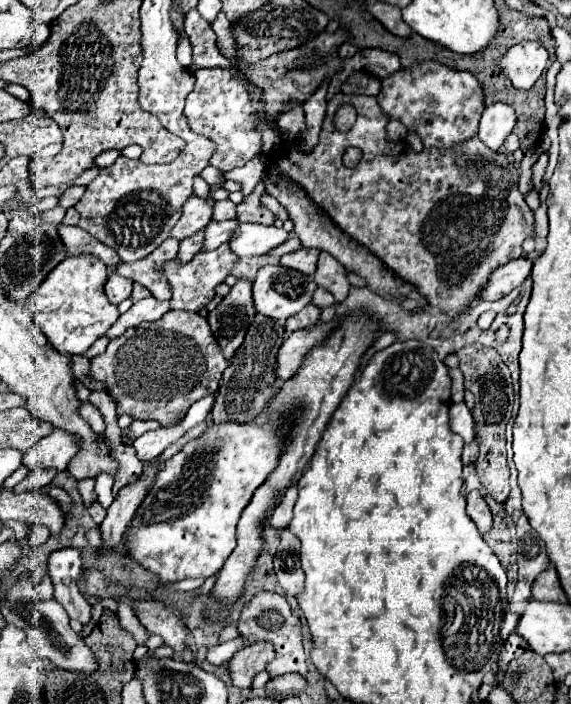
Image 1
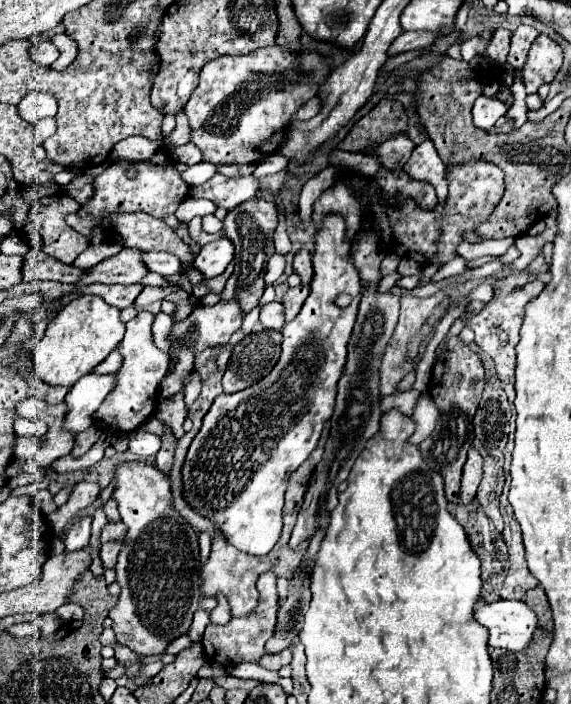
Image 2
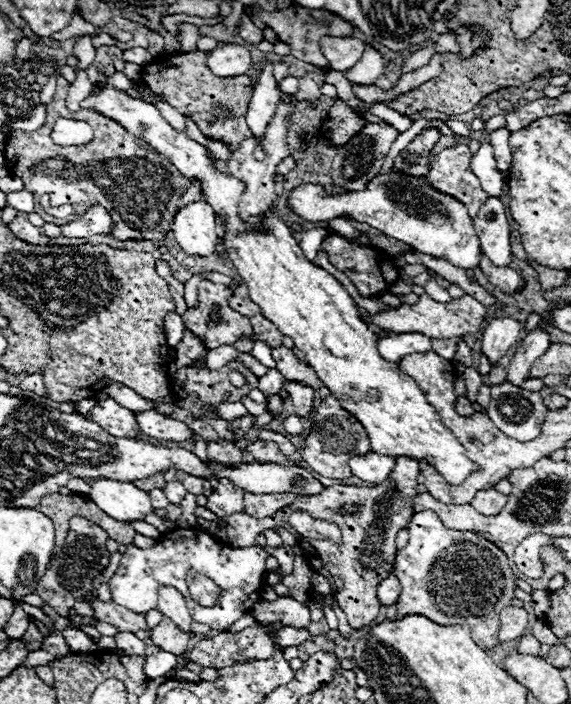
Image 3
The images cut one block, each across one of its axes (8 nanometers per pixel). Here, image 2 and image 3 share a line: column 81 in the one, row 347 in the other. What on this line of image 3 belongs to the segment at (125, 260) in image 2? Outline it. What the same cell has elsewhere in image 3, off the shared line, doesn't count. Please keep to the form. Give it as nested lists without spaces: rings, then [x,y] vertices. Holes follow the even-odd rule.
[[[274,348],[272,350],[272,358],[276,360],[276,368],[282,372],[282,376],[286,376],[286,380],[298,380],[302,384],[310,384],[314,390],[322,388],[322,380],[316,376],[316,372],[302,362],[300,358],[296,358],[296,354],[290,348]]]

